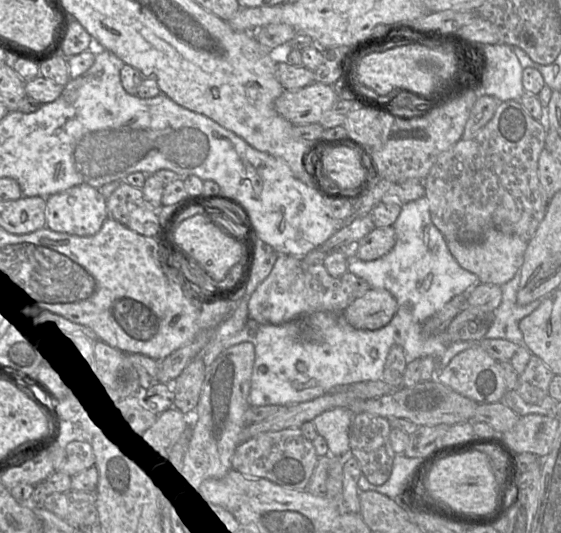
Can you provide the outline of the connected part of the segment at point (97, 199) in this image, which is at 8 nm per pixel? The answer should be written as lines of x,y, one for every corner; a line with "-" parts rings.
87,184
46,198
46,227
55,232
92,236
107,218
106,199
97,188

